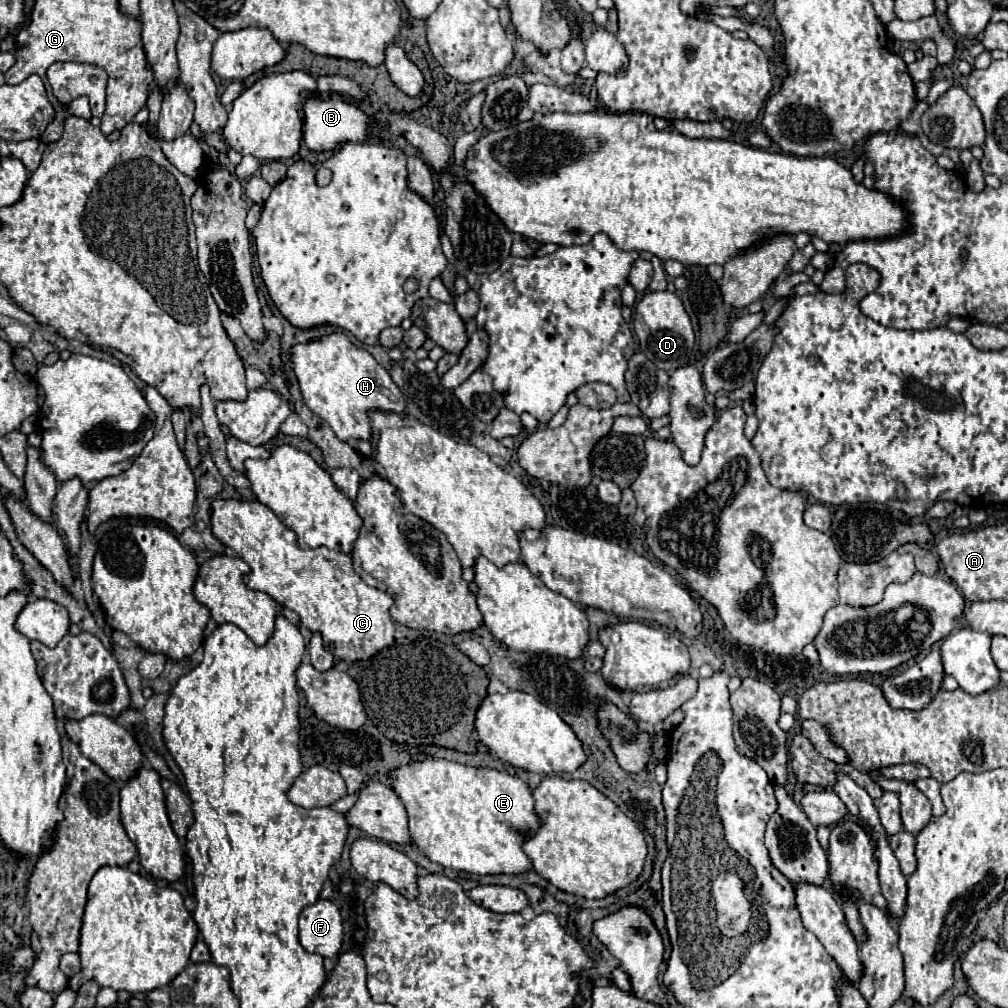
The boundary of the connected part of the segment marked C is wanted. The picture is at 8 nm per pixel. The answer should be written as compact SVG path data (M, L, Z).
M215 499L211 507L213 535L223 545L235 549L251 567L251 573L245 575L245 585L253 591L263 591L279 605L293 609L309 631L321 633L325 645L333 645L335 663L363 661L393 645L395 629L389 617L393 597L369 587L355 573L349 555L325 547L299 547L295 533L259 501Z

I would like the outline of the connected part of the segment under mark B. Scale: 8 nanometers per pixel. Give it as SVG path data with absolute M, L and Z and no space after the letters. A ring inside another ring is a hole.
M341 95L307 99L303 107L303 115L305 115L303 141L311 151L327 151L327 149L333 149L341 141L365 141L369 127L373 133L379 133L379 127L375 127L373 121L369 125L367 115L357 105L351 105L349 99Z

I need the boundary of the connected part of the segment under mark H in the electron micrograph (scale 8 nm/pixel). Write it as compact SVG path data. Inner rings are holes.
M333 333L307 345L295 345L291 353L293 371L299 379L305 405L323 421L327 421L341 441L345 443L355 443L359 439L371 441L369 411L381 413L393 411L401 417L407 417L405 397L393 383L389 373L373 359L371 353L355 347L347 339L347 335ZM389 395L395 395L397 401L393 403Z

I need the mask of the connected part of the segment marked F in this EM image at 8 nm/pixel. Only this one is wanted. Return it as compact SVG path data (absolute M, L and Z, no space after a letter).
M317 901L301 911L299 941L305 951L335 959L343 945L343 919L331 901Z

